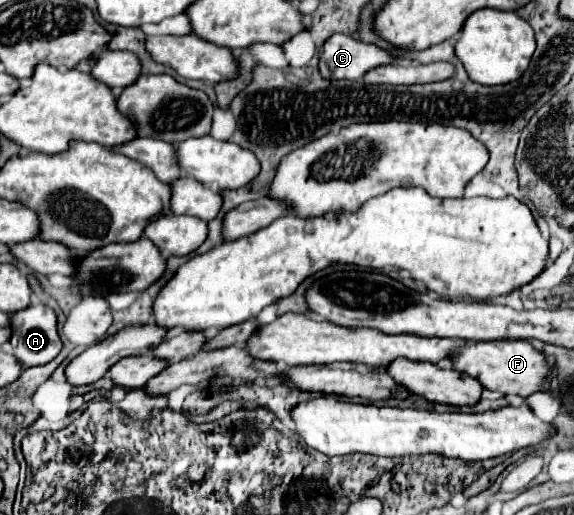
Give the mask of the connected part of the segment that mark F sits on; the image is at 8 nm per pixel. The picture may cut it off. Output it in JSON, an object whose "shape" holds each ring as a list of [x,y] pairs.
{"shape":[[[482,341],[482,343],[474,343],[468,349],[464,349],[464,353],[460,353],[460,357],[456,357],[454,369],[472,375],[474,379],[478,379],[488,391],[500,391],[502,395],[520,395],[522,399],[530,397],[532,393],[540,393],[540,391],[548,391],[546,387],[546,379],[552,373],[552,369],[556,367],[554,363],[550,363],[542,349],[534,347],[528,341]]]}

